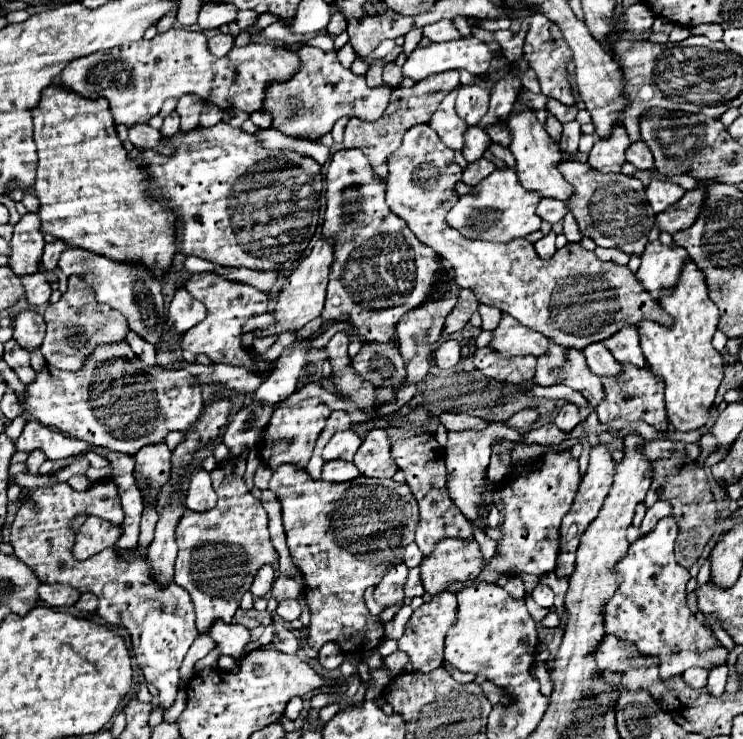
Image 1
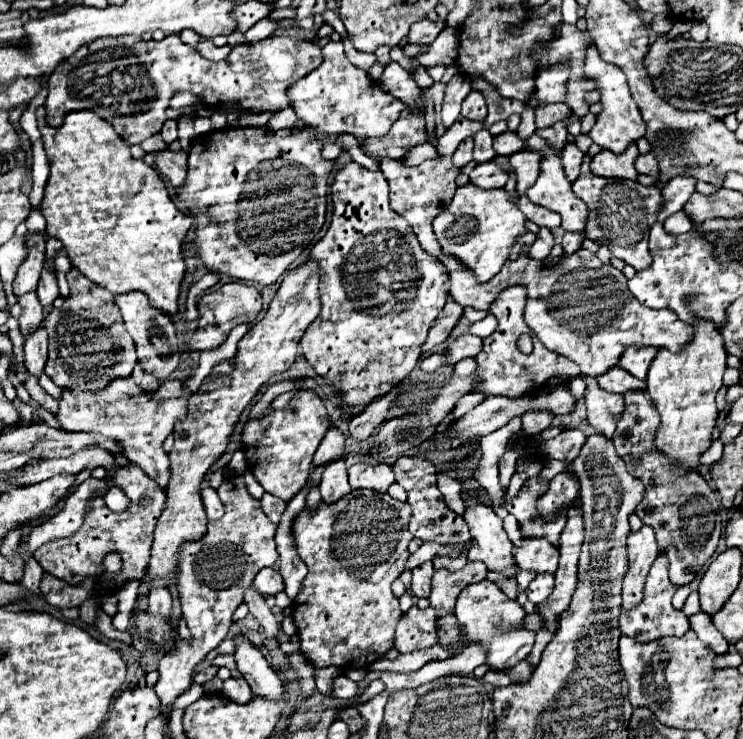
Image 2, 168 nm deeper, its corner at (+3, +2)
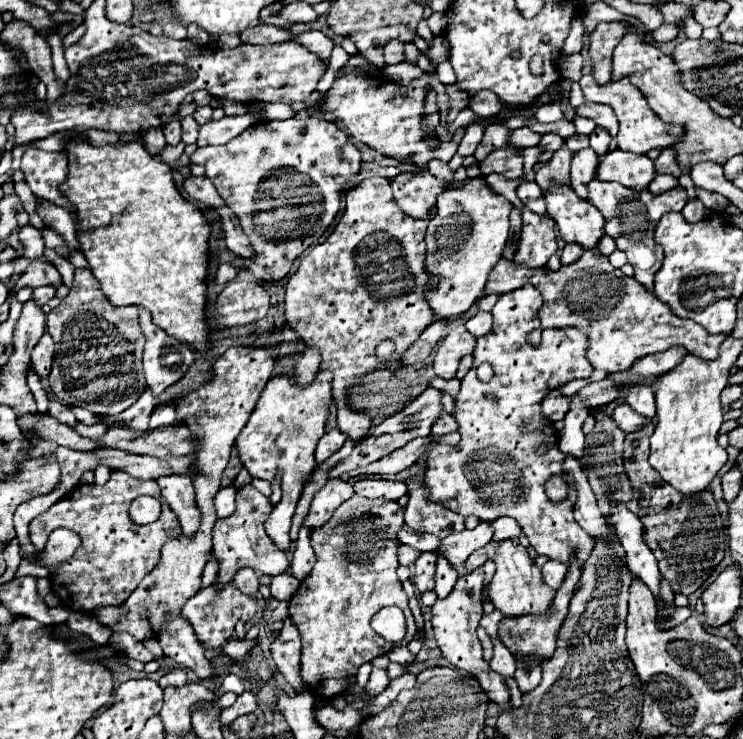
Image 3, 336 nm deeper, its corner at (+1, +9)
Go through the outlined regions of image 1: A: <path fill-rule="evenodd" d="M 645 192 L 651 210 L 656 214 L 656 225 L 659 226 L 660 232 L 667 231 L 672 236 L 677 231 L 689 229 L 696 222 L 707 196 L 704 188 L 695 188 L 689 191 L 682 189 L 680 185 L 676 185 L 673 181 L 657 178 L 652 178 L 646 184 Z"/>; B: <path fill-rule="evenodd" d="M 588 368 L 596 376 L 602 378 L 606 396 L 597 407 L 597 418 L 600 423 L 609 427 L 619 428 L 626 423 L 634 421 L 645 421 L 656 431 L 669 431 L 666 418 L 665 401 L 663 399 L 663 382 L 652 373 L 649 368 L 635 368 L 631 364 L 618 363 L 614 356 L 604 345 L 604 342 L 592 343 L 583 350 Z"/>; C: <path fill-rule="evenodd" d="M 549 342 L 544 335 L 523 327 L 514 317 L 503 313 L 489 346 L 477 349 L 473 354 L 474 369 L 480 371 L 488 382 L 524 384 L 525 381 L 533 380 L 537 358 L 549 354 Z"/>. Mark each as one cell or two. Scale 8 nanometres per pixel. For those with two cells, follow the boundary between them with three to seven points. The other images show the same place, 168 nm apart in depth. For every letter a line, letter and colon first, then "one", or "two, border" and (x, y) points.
A: two, border (686, 190), (678, 200), (656, 216)
B: two, border (623, 366), (623, 370), (619, 374), (600, 377)
C: two, border (489, 345), (496, 353), (506, 358), (524, 357), (526, 355), (536, 358)

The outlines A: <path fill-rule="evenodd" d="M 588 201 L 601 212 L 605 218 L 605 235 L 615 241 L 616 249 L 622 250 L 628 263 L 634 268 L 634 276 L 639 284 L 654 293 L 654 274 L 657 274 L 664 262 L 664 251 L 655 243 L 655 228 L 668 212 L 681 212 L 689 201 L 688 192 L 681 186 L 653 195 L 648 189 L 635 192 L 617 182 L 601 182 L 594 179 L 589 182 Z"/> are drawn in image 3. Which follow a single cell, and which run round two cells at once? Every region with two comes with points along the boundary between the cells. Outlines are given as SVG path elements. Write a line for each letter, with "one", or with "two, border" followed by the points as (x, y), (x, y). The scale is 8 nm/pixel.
A: one

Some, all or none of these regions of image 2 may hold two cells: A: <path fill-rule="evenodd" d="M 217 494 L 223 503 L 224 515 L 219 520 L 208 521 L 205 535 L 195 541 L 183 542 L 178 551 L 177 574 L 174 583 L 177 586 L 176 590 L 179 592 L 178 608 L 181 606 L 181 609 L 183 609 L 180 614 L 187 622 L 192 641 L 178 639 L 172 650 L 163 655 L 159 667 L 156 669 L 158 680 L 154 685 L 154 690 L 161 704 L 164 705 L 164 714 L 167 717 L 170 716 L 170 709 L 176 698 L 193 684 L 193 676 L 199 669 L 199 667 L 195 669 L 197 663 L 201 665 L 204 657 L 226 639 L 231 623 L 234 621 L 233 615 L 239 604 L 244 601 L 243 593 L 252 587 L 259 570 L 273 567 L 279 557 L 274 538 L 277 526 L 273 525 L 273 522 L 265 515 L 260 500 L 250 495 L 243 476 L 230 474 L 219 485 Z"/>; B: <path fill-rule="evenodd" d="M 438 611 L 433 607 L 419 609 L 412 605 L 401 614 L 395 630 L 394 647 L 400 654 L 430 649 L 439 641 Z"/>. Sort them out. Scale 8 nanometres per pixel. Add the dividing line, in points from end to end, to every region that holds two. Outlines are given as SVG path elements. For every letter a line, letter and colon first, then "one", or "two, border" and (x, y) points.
A: one
B: one

